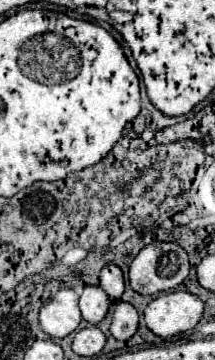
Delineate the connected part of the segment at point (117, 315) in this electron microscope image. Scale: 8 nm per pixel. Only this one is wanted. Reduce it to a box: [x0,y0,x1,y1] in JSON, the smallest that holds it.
[110,302,138,340]

